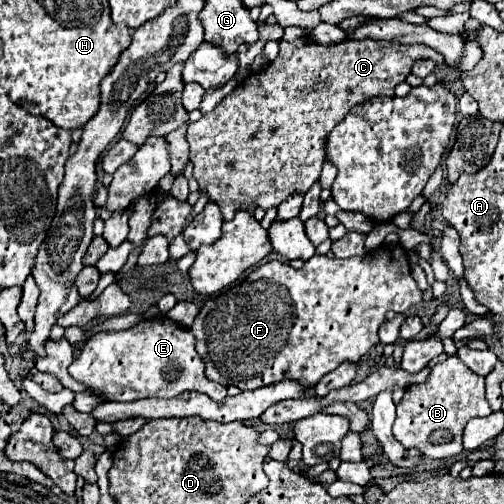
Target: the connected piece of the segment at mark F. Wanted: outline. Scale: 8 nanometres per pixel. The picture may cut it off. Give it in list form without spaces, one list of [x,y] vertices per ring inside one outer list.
[[[384,244],[384,248],[376,248],[372,252],[368,252],[366,256],[362,258],[350,258],[350,260],[338,260],[338,258],[330,258],[330,256],[322,256],[322,254],[314,254],[300,270],[294,270],[292,266],[288,266],[286,262],[280,262],[280,260],[270,260],[266,264],[260,264],[258,268],[250,270],[248,276],[230,286],[228,292],[220,292],[218,296],[210,298],[208,302],[204,302],[204,306],[200,308],[200,314],[194,318],[190,330],[192,334],[196,336],[196,346],[198,346],[198,354],[200,358],[204,360],[206,364],[206,376],[214,382],[220,382],[224,386],[238,386],[240,390],[256,390],[260,386],[270,386],[274,382],[280,382],[284,378],[290,378],[290,380],[298,380],[302,382],[304,386],[316,386],[318,380],[328,374],[330,370],[334,370],[340,362],[344,360],[350,360],[350,362],[358,362],[364,354],[368,354],[368,350],[372,346],[376,346],[380,340],[378,340],[378,328],[380,324],[384,322],[384,316],[388,310],[394,310],[394,312],[404,312],[408,310],[410,306],[418,304],[422,300],[422,290],[418,288],[416,280],[410,276],[410,264],[408,264],[408,256],[406,256],[406,250],[404,248],[386,248],[388,244]]]

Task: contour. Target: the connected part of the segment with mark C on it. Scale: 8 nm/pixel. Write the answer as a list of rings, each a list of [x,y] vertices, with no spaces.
[[[306,38],[294,42],[280,40],[280,54],[276,60],[264,70],[250,72],[212,112],[188,124],[186,138],[190,144],[190,162],[194,164],[194,178],[200,184],[200,192],[206,190],[208,198],[218,202],[224,220],[230,220],[240,208],[262,206],[268,210],[278,206],[294,190],[306,192],[312,182],[320,178],[330,130],[340,124],[354,106],[374,96],[394,96],[396,84],[406,80],[412,64],[420,58],[432,58],[438,66],[444,64],[442,54],[428,46],[404,46],[388,40],[364,38],[328,46]]]

